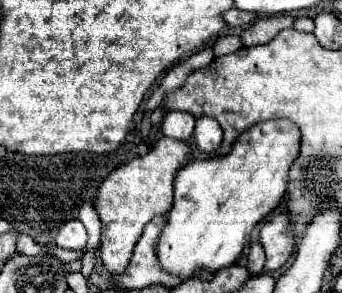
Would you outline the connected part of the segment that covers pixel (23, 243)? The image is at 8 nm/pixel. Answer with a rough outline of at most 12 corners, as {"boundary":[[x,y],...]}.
{"boundary":[[20,233],[18,253],[42,255],[38,243],[30,235]]}

